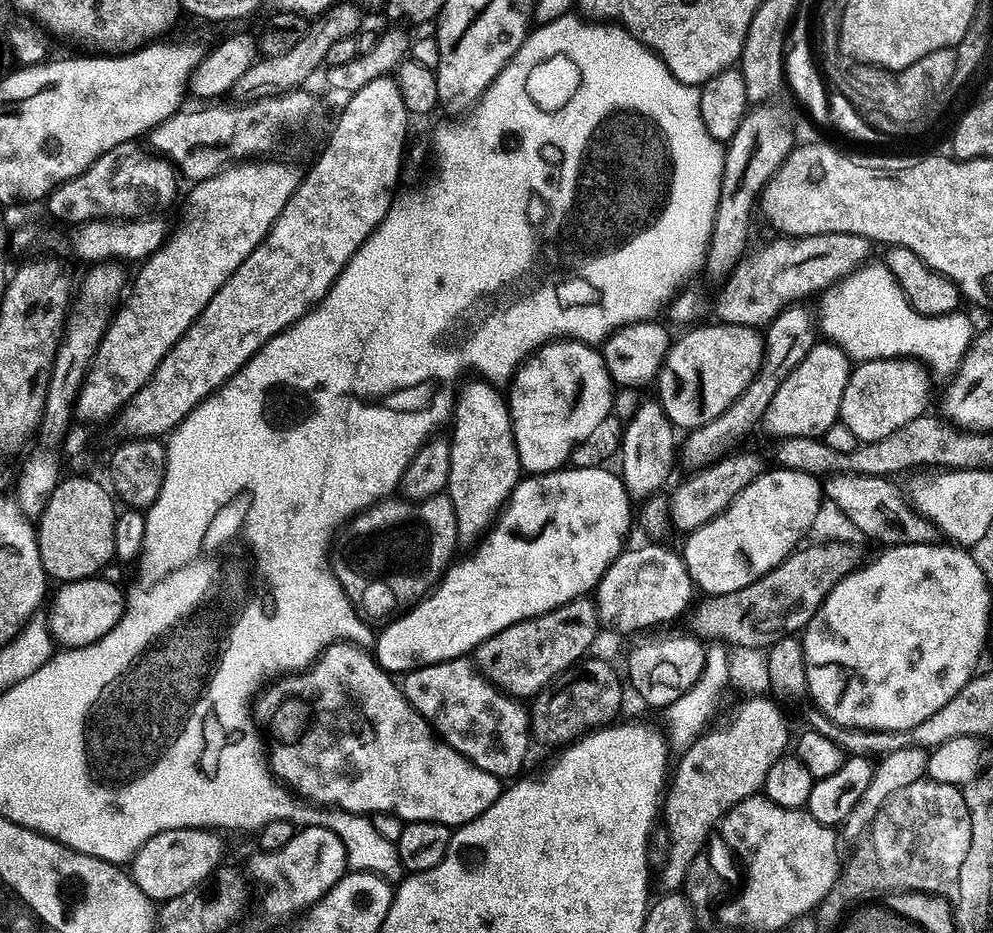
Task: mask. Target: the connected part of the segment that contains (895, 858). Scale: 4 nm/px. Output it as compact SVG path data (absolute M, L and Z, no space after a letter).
M931 778L910 782L910 786L902 786L902 790L886 798L870 825L870 847L878 854L878 865L883 865L884 872L888 872L892 880L912 884L910 892L929 892L932 888L940 888L940 884L952 884L952 880L959 880L962 862L971 844L970 814L964 816L966 802L960 804L961 798L963 794L957 785Z

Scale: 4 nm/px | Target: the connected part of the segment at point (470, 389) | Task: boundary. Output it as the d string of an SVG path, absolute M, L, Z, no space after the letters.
M473 380L474 382L466 385L458 396L458 400L453 405L452 427L454 430L452 436L450 435L450 460L449 460L449 478L446 487L446 495L451 498L451 504L455 508L455 520L458 522L457 530L457 543L461 546L473 547L486 533L487 530L493 525L497 516L501 513L504 505L507 503L509 497L512 495L513 490L522 476L522 469L520 466L520 459L518 458L517 446L513 438L512 420L509 418L507 401L491 383L484 380Z

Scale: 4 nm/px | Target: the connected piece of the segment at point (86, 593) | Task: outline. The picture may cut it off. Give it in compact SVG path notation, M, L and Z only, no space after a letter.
M99 576L67 581L56 594L53 593L46 615L47 628L57 645L65 649L84 648L104 637L120 620L126 599L123 589L118 589L114 583L104 579Z

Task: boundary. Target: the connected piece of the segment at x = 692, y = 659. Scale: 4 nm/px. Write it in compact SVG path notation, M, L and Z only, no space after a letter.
M691 634L642 644L628 656L627 683L638 688L649 709L663 710L668 704L686 695L699 682L704 668L705 651L705 645Z

